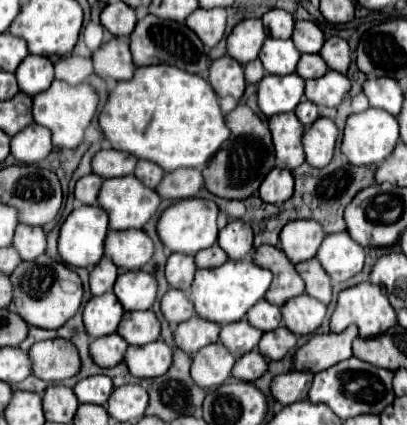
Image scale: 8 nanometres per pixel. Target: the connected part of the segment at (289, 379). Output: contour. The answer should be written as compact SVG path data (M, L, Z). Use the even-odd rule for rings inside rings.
M291 370L291 372L279 374L271 382L271 394L283 406L305 400L307 392L311 388L311 380L313 380L313 374L309 374L309 372Z

